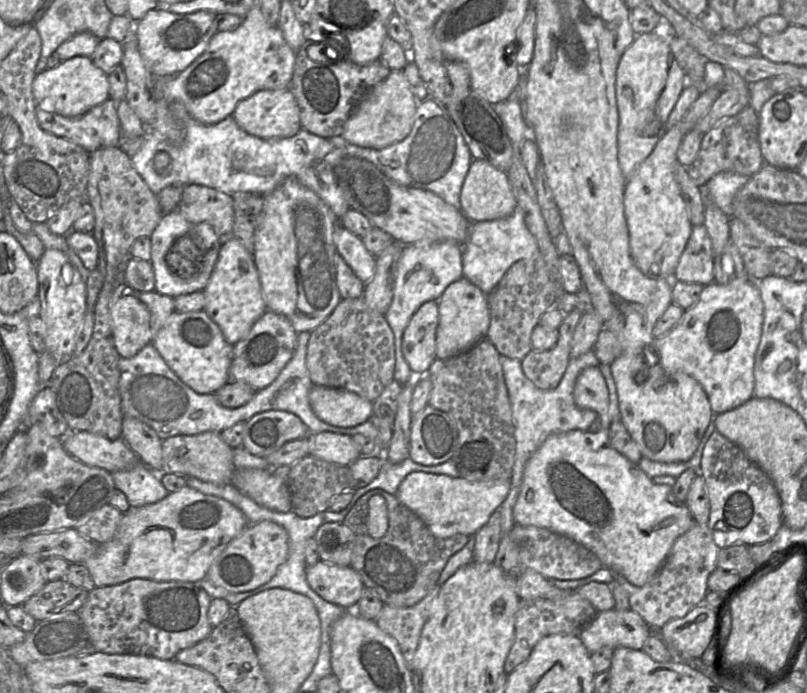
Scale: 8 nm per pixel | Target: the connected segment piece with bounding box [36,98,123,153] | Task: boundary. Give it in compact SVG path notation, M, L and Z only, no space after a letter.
M109 98L102 104L93 107L86 113L67 117L56 112L49 112L36 105L37 120L45 131L68 139L91 153L102 147L119 146L123 137L120 120L117 113L117 102Z

